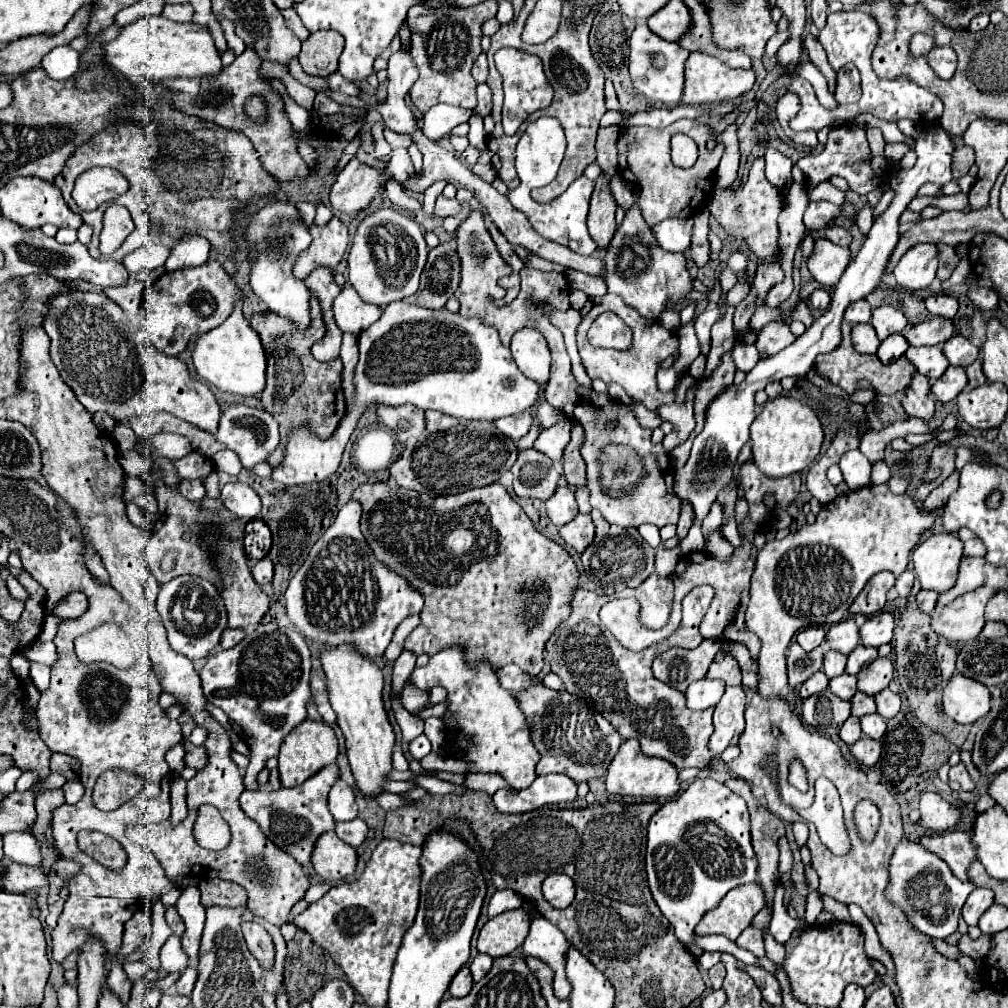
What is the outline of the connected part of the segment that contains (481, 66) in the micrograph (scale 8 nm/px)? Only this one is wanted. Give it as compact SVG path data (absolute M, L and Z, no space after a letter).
M479 57L479 59L475 61L475 65L473 65L473 69L471 69L471 73L473 73L473 78L478 84L486 82L487 67L488 67L488 61L487 59L485 59L485 57Z

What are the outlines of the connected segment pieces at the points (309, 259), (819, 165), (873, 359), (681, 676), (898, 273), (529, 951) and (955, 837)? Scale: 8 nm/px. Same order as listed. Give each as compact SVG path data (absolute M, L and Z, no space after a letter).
M337 217L323 227L311 225L309 233L313 235L313 243L297 255L297 263L293 265L293 275L301 281L305 281L305 277L317 267L329 267L335 271L347 251L347 227Z
M837 127L829 131L825 149L819 155L805 155L798 160L797 166L807 175L809 187L825 181L831 175L843 177L849 183L849 187L859 195L867 195L879 185L879 177L871 169L871 151L867 145L865 129L859 129L859 127Z
M843 321L843 325L841 325L843 341L841 341L841 345L833 353L819 355L815 359L817 373L827 377L833 385L839 385L847 393L855 393L857 387L859 387L859 381L871 381L871 387L877 391L877 395L895 395L895 393L903 391L909 385L909 379L913 379L913 375L917 371L913 367L913 363L909 363L909 359L905 359L905 355L903 355L897 361L893 361L889 365L883 365L877 359L877 355L861 355L861 353L857 353L853 349L853 345L851 345L851 327L853 325L849 321Z
M703 639L703 643L695 649L669 649L653 661L653 675L685 693L693 681L705 677L709 663L713 663L719 651L719 639Z
M919 243L901 257L897 267L893 269L893 275L903 289L917 291L931 285L937 267L939 267L939 247L933 243Z
M536 917L531 921L529 933L521 949L523 957L531 955L553 969L555 995L559 999L567 999L569 981L565 979L565 953L569 949L569 943L565 935L544 917Z
M957 829L945 831L945 835L937 833L931 837L923 837L921 843L925 845L925 849L945 859L955 877L959 877L961 881L969 881L969 865L977 861L977 847L973 847L969 833Z

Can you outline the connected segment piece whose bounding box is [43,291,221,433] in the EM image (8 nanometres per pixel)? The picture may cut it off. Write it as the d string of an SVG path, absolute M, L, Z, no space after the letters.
M71 291L69 295L59 295L51 299L51 311L43 327L51 339L49 353L57 371L89 413L103 411L109 413L115 421L129 421L131 417L165 411L203 431L217 433L217 419L221 417L221 407L211 389L205 383L193 379L181 359L159 353L147 341L135 343L135 339L129 335L129 329L125 329L125 313L103 293Z

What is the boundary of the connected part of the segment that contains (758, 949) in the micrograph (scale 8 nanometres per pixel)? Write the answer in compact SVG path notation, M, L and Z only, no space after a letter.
M747 927L735 941L739 947L751 951L755 957L765 957L765 949L763 949L763 933L761 929L755 927Z

